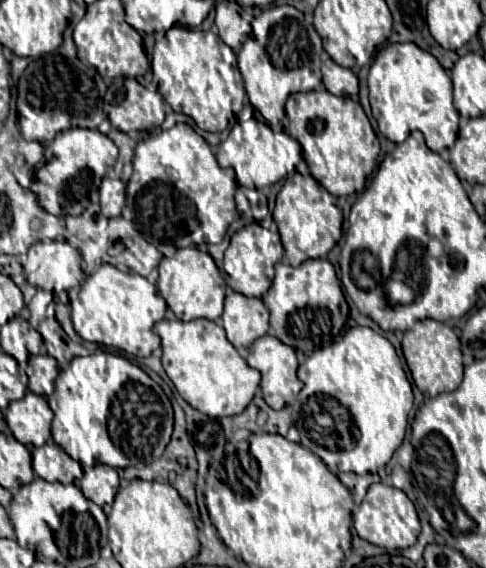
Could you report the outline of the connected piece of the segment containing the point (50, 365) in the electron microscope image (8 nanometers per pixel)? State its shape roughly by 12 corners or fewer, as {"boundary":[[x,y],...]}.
{"boundary":[[32,355],[28,390],[48,397],[58,375],[56,359]]}

